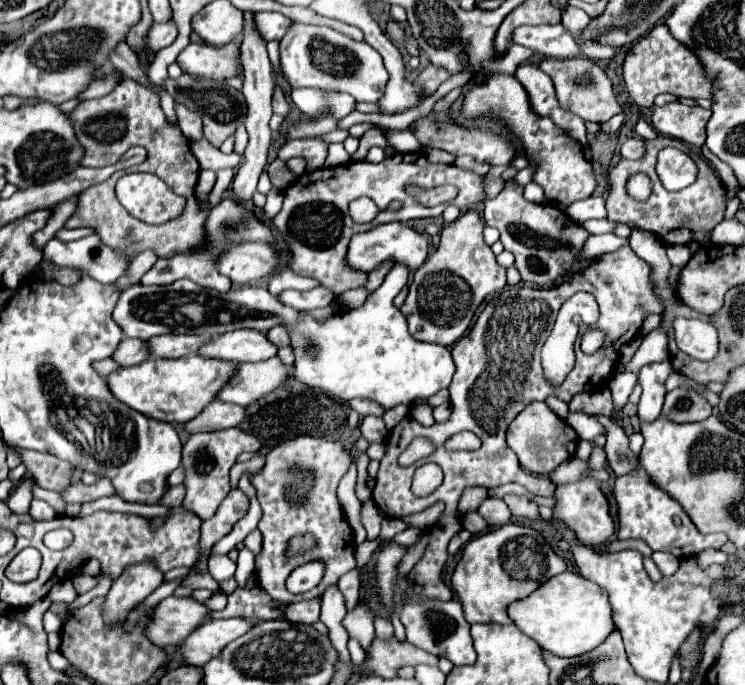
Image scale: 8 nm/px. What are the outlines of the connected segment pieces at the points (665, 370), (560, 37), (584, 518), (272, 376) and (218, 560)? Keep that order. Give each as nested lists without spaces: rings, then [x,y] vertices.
[[[670,360],[658,362],[658,364],[646,364],[638,372],[638,382],[642,384],[642,396],[638,402],[638,418],[640,422],[654,422],[664,404],[664,382],[672,372]]]
[[[562,24],[518,26],[512,32],[512,42],[554,58],[574,58],[580,54],[574,38],[566,32],[566,28],[562,28]]]
[[[582,478],[582,480],[576,480],[576,482],[558,484],[556,490],[554,490],[554,498],[556,498],[556,504],[552,508],[554,510],[554,514],[552,514],[554,522],[560,522],[560,524],[568,526],[570,530],[574,530],[576,538],[586,546],[596,548],[596,546],[608,544],[616,526],[614,526],[614,520],[610,516],[608,498],[604,496],[598,480]]]
[[[278,356],[264,362],[242,362],[236,366],[234,376],[218,390],[216,400],[248,406],[274,388],[282,386],[288,378],[288,368]]]
[[[214,554],[208,558],[208,570],[210,570],[210,576],[220,584],[224,580],[230,580],[234,578],[234,572],[236,572],[236,562],[232,562],[228,556],[224,554]]]

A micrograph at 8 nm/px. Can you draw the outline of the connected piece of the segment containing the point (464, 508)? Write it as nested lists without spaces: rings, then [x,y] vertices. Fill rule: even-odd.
[[[466,488],[462,492],[462,498],[460,498],[460,512],[466,514],[466,512],[472,512],[478,508],[478,504],[488,496],[488,490],[486,488]]]

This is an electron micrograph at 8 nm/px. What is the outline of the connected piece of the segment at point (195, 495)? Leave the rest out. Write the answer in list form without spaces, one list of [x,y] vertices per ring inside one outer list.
[[[226,428],[216,432],[204,432],[204,434],[192,434],[188,442],[182,448],[182,466],[186,470],[186,498],[184,506],[196,514],[200,520],[208,520],[214,516],[220,502],[230,492],[230,468],[234,466],[238,454],[242,452],[258,452],[260,440],[252,434],[242,432],[240,428]]]

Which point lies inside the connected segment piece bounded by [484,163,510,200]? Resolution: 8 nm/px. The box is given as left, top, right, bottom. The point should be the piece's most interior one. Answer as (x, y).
(494, 183)

